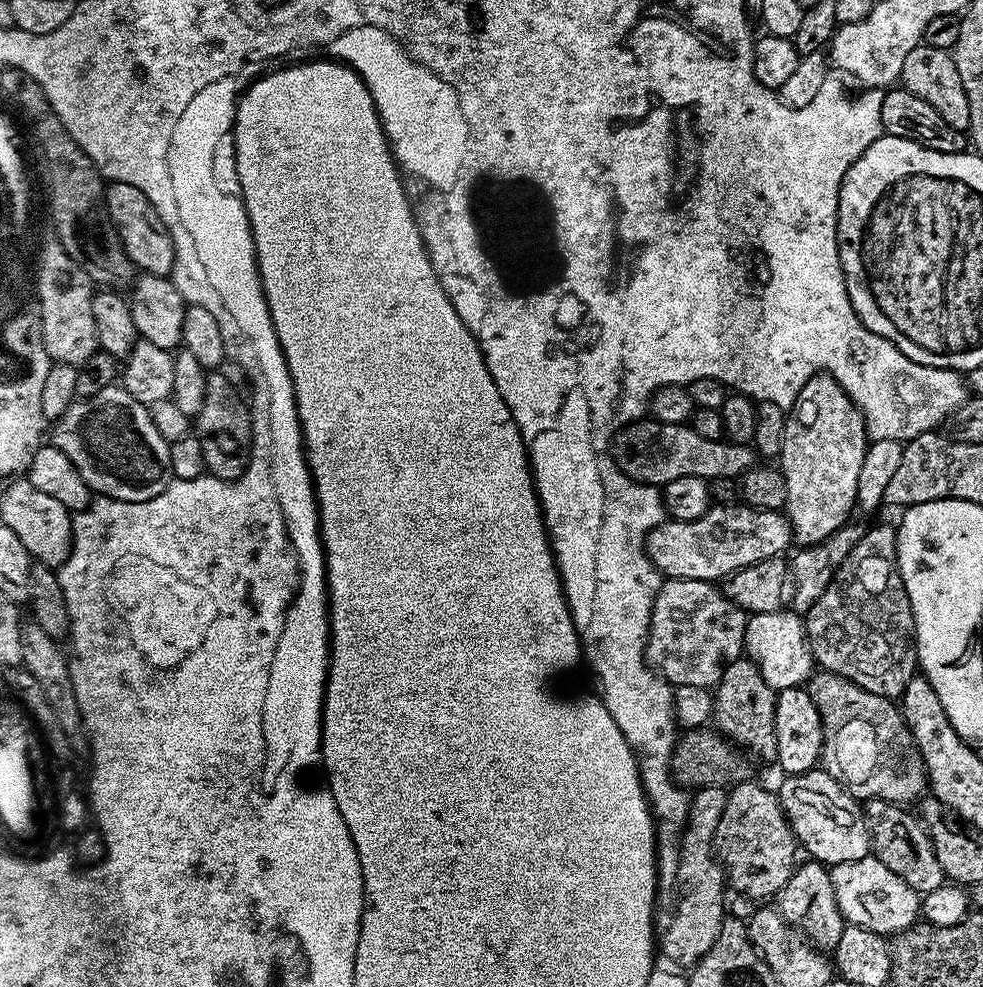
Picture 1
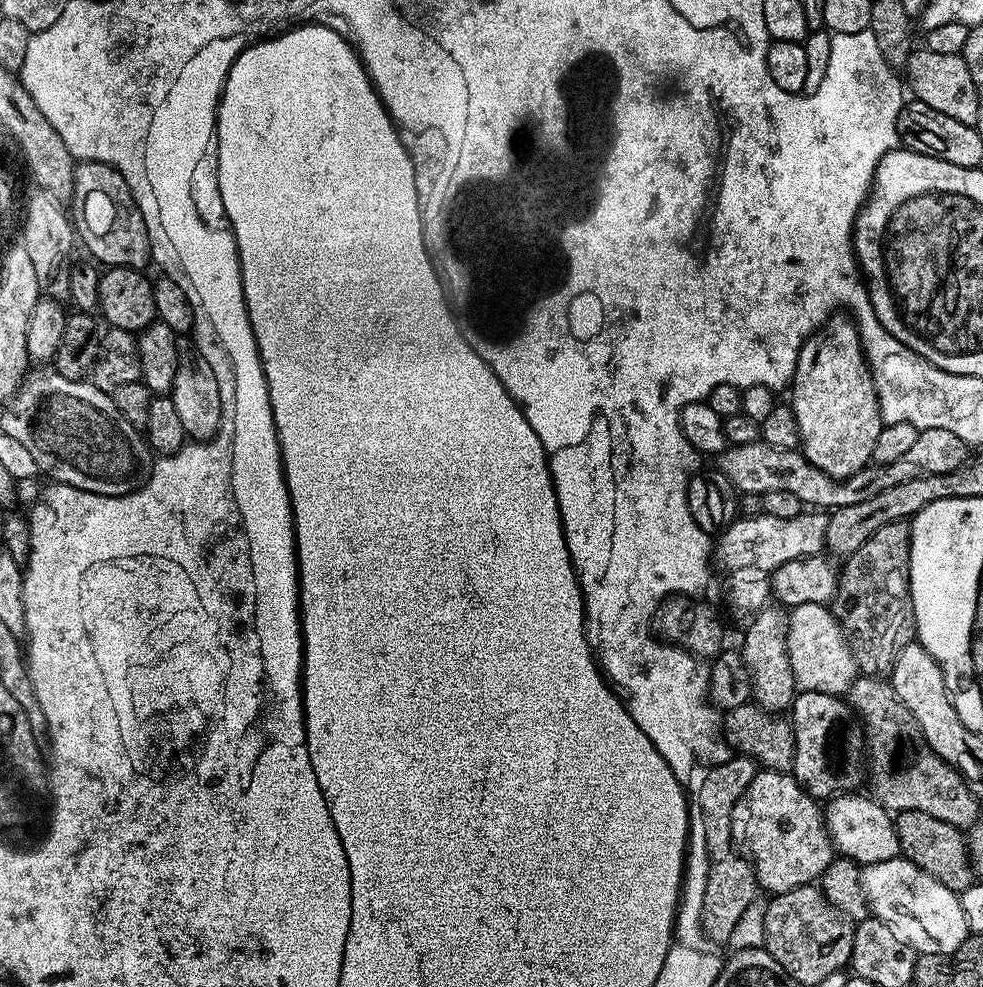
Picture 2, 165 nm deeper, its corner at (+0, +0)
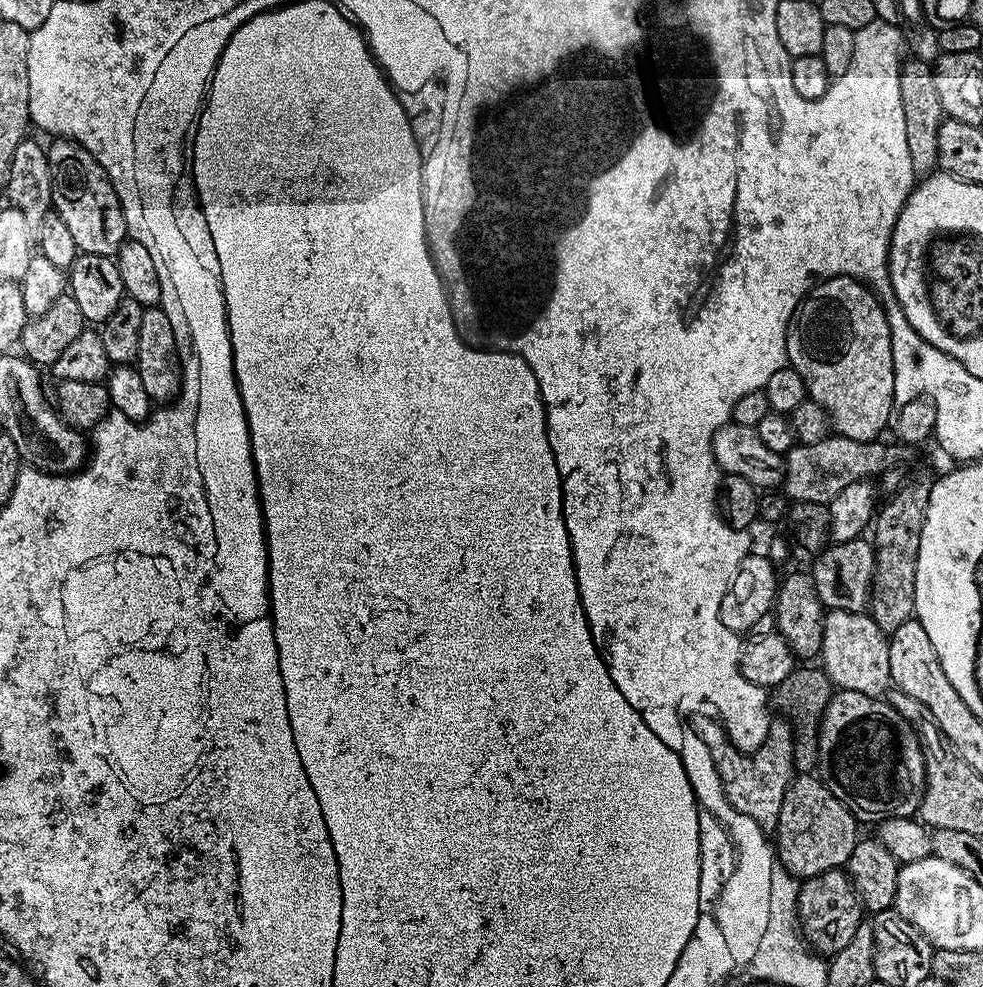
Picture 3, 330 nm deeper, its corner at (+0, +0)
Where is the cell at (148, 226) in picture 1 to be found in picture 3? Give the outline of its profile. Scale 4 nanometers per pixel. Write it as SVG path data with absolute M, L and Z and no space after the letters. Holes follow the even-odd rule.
M56 138L47 145L48 169L52 183L52 208L66 222L66 227L74 237L80 252L89 252L99 256L115 257L120 245L129 239L130 233L126 226L126 216L122 214L122 206L118 202L118 194L112 185L112 177L104 173L104 168L97 162L95 155L87 147L67 138Z

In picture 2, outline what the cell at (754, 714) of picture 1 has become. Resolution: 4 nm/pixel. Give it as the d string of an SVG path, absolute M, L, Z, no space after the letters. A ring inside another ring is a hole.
M765 606L743 630L742 655L748 671L752 673L752 694L755 703L767 712L783 713L791 709L798 691L794 670L788 653L788 612L783 607Z

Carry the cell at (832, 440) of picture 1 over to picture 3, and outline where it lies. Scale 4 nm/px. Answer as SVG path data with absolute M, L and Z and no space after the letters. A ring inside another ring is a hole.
M832 276L822 280L800 302L788 325L788 364L806 382L809 397L827 410L832 427L851 440L875 440L894 416L894 358L890 346L890 326L880 299L865 281L852 276Z

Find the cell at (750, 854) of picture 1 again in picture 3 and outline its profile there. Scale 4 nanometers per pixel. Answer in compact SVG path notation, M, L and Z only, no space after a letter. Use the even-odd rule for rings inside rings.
M800 774L788 785L774 829L775 855L792 876L807 878L832 869L843 869L858 839L856 820L840 796L830 794L824 781Z

